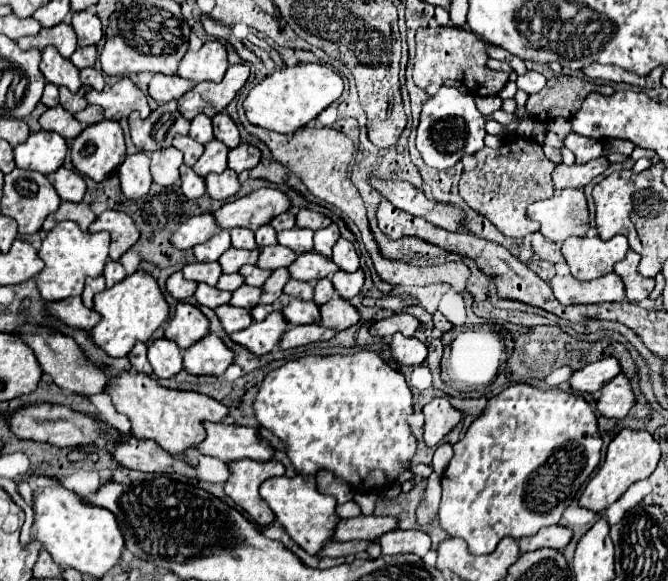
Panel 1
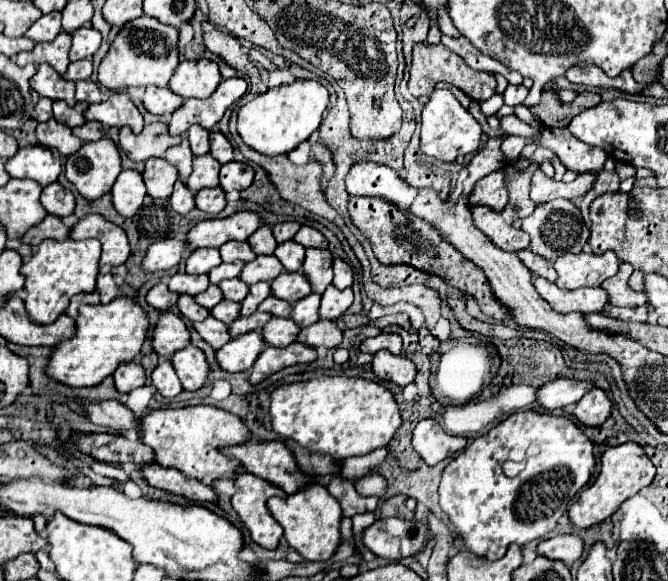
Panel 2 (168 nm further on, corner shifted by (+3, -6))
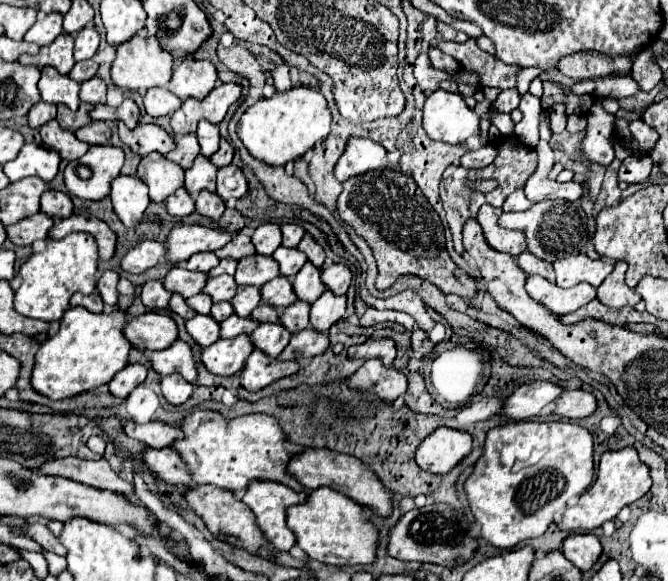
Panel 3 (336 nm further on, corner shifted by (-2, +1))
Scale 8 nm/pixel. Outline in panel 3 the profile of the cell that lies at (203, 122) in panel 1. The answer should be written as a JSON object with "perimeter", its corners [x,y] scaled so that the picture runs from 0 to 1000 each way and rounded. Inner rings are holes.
{"perimeter":[[[299,207],[296,213],[296,224],[293,224],[293,234],[296,234],[296,244],[299,244],[299,265],[314,272],[323,258],[326,258],[326,244],[329,244],[329,231],[326,231],[326,217],[308,210],[308,207]]]}

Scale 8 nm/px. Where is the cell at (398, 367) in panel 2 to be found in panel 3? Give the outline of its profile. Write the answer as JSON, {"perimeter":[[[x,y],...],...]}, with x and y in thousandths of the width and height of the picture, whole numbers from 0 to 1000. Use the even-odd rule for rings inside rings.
{"perimeter":[[[548,620],[524,651],[521,668],[542,671],[551,682],[551,688],[578,688],[590,692],[596,682],[608,675],[611,654],[602,640],[590,633],[575,633],[569,620]]]}

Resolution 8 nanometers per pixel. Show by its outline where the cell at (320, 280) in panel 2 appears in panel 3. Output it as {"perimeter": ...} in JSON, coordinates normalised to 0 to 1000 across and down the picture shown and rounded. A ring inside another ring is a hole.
{"perimeter":[[[455,454],[452,465],[440,475],[437,482],[437,499],[443,506],[443,516],[467,523],[470,516],[479,513],[485,503],[485,492],[479,489],[479,465],[467,461],[467,454]]]}

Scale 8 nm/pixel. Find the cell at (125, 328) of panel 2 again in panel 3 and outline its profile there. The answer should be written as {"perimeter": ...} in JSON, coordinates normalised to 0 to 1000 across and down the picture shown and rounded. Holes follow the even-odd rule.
{"perimeter":[[[105,530],[96,537],[90,568],[75,578],[54,606],[48,668],[75,688],[99,688],[162,661],[171,644],[192,627],[192,606],[198,596],[180,571],[189,554],[192,544],[183,534],[171,534],[168,540],[138,540],[129,530]]]}

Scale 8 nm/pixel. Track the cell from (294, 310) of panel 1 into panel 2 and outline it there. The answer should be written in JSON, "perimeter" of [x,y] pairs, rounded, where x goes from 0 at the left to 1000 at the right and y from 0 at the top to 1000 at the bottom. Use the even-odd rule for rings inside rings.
{"perimeter":[[[409,546],[400,563],[394,563],[394,583],[409,597],[427,597],[430,590],[439,590],[448,577],[451,563],[436,546]]]}

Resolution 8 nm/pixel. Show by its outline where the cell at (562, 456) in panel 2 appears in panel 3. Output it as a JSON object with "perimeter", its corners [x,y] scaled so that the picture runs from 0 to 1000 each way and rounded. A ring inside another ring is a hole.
{"perimeter":[[[760,726],[754,733],[737,737],[728,750],[722,788],[713,795],[707,819],[698,826],[695,840],[701,850],[701,864],[713,898],[722,905],[722,926],[731,929],[743,943],[769,943],[784,929],[811,923],[817,909],[829,898],[829,888],[841,881],[853,857],[868,854],[889,823],[889,795],[886,795],[886,747],[859,730],[859,726]],[[796,778],[811,778],[808,792],[796,802],[787,802],[775,812],[766,809],[772,795],[790,795]]]}

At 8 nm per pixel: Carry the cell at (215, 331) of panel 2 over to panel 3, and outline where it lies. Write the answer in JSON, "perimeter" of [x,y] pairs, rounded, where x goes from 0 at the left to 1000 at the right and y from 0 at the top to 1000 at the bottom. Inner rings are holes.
{"perimeter":[[[290,544],[287,551],[278,554],[278,571],[302,599],[308,599],[326,585],[326,571],[329,571],[326,565],[329,565],[329,558],[317,554],[314,544]]]}

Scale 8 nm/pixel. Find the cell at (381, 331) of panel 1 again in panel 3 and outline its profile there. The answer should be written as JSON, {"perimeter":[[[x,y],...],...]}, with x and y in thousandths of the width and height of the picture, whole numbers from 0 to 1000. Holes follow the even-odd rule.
{"perimeter":[[[575,582],[575,585],[551,585],[545,592],[536,596],[524,596],[521,599],[521,616],[569,616],[575,630],[587,630],[587,620],[593,616],[593,596],[587,585]]]}

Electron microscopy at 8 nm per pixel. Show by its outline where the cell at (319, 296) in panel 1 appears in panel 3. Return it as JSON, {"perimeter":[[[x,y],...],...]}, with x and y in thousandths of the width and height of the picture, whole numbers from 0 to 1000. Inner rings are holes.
{"perimeter":[[[440,520],[437,527],[419,534],[419,558],[434,571],[434,575],[443,575],[455,565],[461,565],[461,537],[464,537],[464,523],[449,523],[449,520]]]}

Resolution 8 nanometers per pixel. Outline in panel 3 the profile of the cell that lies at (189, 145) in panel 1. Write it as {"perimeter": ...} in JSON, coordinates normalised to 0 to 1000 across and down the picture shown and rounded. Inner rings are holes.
{"perimeter":[[[278,231],[263,241],[263,255],[257,262],[251,262],[249,272],[263,279],[266,286],[272,286],[275,293],[281,293],[296,265],[299,265],[299,251],[293,241],[293,231]]]}

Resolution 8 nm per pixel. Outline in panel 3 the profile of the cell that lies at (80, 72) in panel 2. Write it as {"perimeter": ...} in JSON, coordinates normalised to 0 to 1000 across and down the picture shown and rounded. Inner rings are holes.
{"perimeter":[[[135,100],[135,103],[114,107],[114,114],[108,117],[108,124],[105,124],[102,131],[105,131],[108,138],[114,138],[114,141],[126,141],[126,138],[132,138],[132,134],[141,134],[144,120],[147,120],[147,107]]]}

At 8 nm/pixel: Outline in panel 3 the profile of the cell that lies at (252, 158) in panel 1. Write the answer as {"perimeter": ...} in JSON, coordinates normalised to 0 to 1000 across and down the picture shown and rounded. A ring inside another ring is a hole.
{"perimeter":[[[335,286],[326,293],[326,310],[323,310],[323,334],[341,348],[341,344],[356,344],[371,330],[368,306],[359,289],[353,286]]]}

